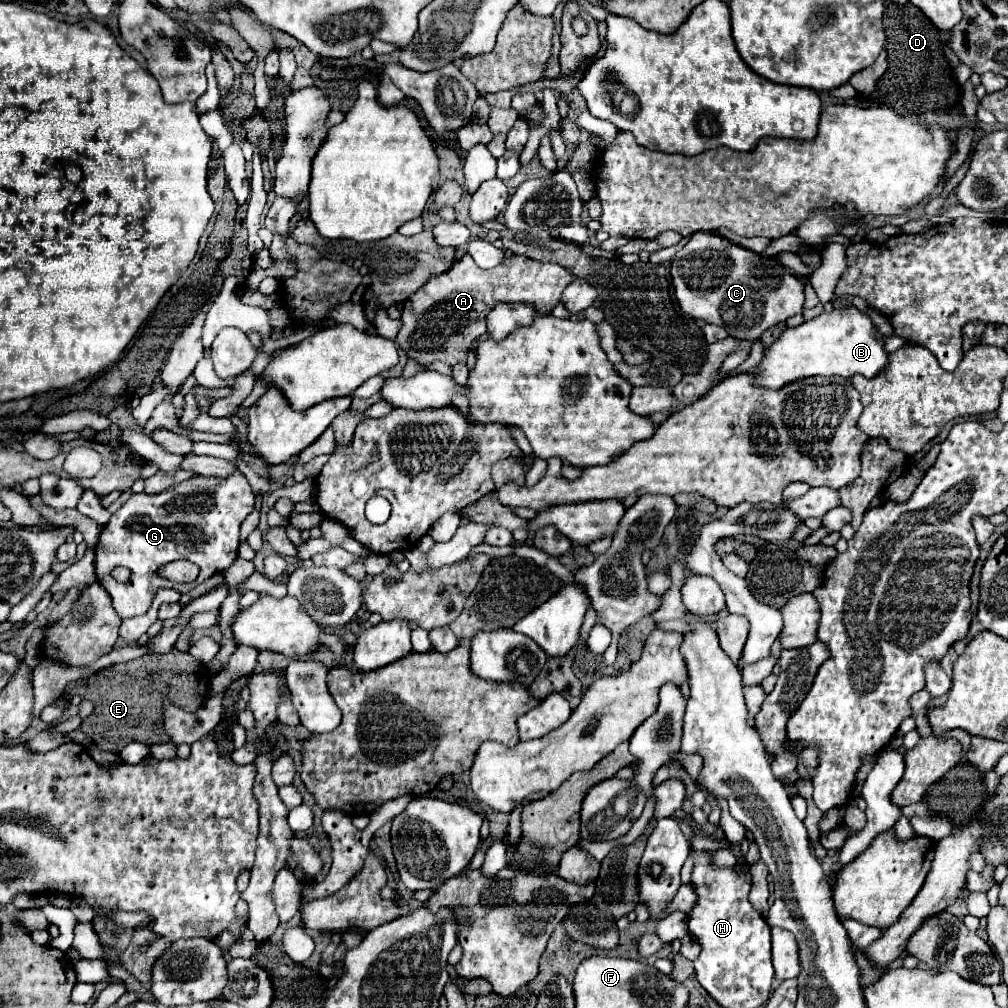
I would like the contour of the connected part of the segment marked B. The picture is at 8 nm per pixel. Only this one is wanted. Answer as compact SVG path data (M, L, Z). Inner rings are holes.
M848 307L848 309L834 309L832 313L824 311L820 317L812 319L812 321L804 321L796 329L786 329L768 349L764 349L762 361L754 369L754 383L764 389L778 389L778 387L784 387L792 381L816 377L816 375L852 377L852 375L860 373L870 379L870 377L876 377L886 365L888 365L888 353L884 349L882 335L878 333L878 329L872 325L870 317L864 311L858 311L856 307Z

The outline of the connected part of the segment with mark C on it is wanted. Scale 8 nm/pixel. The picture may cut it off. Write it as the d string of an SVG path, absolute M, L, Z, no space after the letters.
M694 233L672 259L672 281L680 309L694 319L720 325L736 339L758 339L766 329L802 313L804 283L776 257L758 255L716 233Z

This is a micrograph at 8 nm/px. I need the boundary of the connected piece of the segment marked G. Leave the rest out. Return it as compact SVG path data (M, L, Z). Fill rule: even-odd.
M234 471L228 477L194 475L170 489L148 495L132 495L108 521L96 553L98 583L110 593L112 607L122 619L144 615L158 589L168 587L188 593L208 577L228 569L240 545L240 525L254 509L254 491L244 473ZM174 559L190 559L200 567L200 575L192 583L172 583L158 575L158 569ZM114 567L128 567L130 579L118 583L112 577Z

